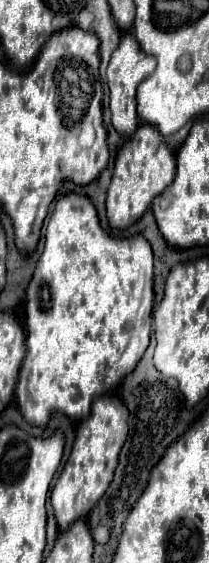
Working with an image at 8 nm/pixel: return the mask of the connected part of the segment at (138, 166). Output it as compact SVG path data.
M140 123L134 139L128 139L114 157L114 175L106 195L106 213L112 227L132 225L150 207L152 199L162 193L176 175L176 159L156 127Z

